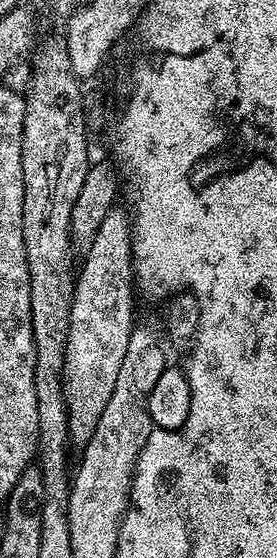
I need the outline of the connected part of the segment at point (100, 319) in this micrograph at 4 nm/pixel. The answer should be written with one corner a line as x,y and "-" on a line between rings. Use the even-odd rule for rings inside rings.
113,208
105,220
101,220
101,228
97,228
93,244
86,247
83,267
78,267
74,279
62,384
68,439
76,448
84,447
93,436
101,412
113,393
130,334
137,325
137,287
131,267
131,219
126,209
119,209

